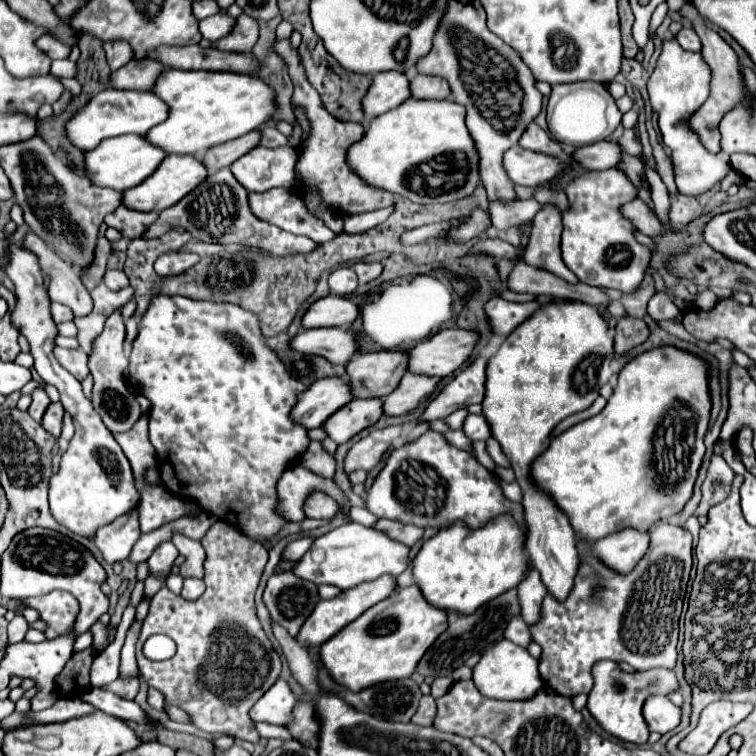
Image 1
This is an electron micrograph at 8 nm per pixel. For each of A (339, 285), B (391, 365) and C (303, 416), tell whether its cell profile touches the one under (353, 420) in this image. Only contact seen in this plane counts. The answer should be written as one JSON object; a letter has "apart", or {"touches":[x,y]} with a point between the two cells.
{"A":"apart","B":{"touches":[368,398]},"C":{"touches":[334,412]}}

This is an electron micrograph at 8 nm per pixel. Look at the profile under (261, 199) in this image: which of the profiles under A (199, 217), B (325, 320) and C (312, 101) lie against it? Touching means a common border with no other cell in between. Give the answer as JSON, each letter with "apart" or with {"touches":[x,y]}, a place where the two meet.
{"A":{"touches":[275,224]},"B":"apart","C":{"touches":[297,195]}}

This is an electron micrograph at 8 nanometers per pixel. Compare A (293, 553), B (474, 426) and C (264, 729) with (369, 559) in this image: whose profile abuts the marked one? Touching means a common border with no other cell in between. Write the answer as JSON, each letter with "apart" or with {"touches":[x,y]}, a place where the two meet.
{"A":{"touches":[306,552]},"B":"apart","C":"apart"}

